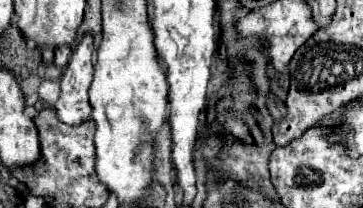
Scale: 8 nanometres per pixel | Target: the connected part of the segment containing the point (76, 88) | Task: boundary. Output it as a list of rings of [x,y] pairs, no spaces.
[[[84,35],[74,47],[72,57],[60,75],[60,97],[54,103],[54,111],[60,121],[76,125],[90,117],[88,87],[94,71],[94,37]]]

